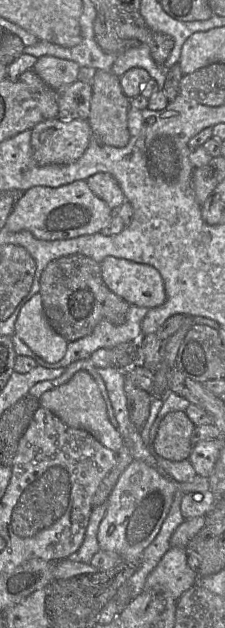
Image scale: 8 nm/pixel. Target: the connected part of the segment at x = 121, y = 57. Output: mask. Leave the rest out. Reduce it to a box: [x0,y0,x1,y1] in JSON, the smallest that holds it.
[111,43,166,89]

